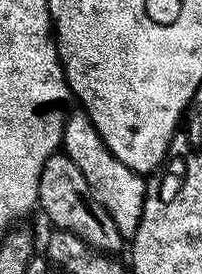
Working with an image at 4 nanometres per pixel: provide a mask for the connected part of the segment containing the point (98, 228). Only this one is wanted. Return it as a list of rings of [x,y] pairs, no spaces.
[[[58,150],[43,166],[43,174],[39,174],[39,190],[37,191],[37,204],[45,211],[45,216],[50,220],[53,228],[71,230],[83,238],[91,246],[101,252],[110,254],[120,253],[120,248],[126,247],[127,240],[119,234],[119,226],[111,219],[111,214],[99,206],[91,194],[91,186],[87,186],[87,178],[83,178],[79,166],[67,158],[64,151]]]

